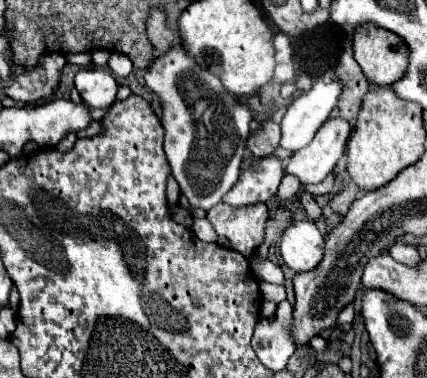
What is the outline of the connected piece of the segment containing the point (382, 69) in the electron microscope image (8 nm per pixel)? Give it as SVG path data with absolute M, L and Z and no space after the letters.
M369 24L355 28L353 52L357 64L371 84L389 86L407 74L409 48L401 36L389 30L369 28Z

